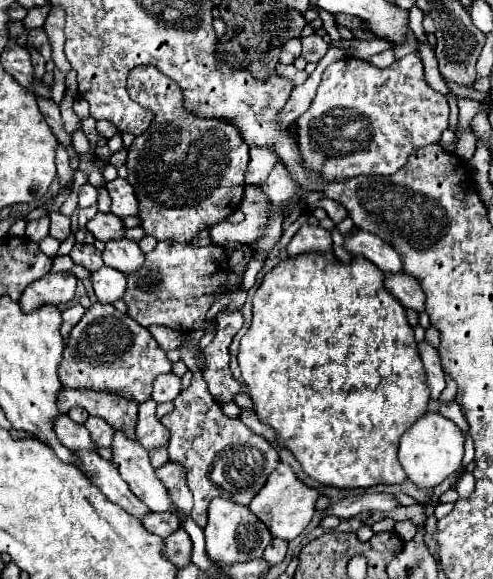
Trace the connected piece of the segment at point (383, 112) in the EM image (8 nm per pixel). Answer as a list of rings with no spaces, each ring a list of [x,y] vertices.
[[[417,52],[395,60],[383,70],[357,58],[343,58],[327,66],[309,110],[297,118],[297,142],[303,166],[319,172],[325,182],[343,182],[355,176],[391,176],[407,164],[409,154],[439,142],[441,134],[447,130],[447,120],[447,96],[435,92],[427,84],[423,62]]]

